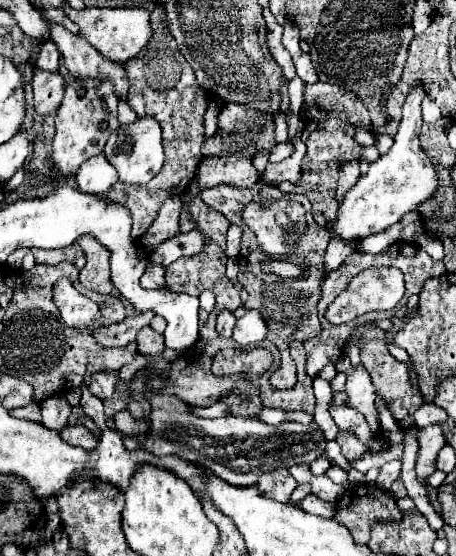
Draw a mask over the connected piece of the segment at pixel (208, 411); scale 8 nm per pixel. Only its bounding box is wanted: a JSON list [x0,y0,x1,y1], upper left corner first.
[192,402,228,418]

